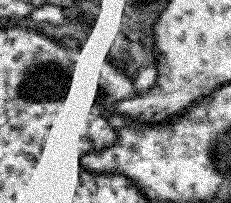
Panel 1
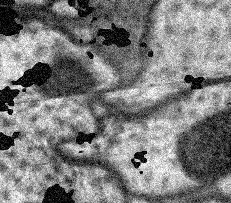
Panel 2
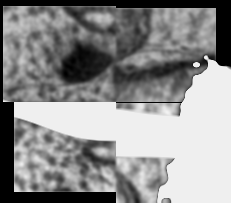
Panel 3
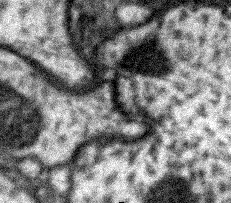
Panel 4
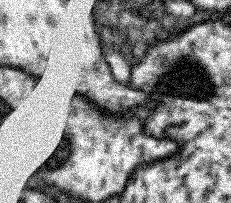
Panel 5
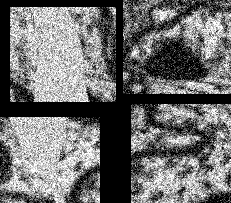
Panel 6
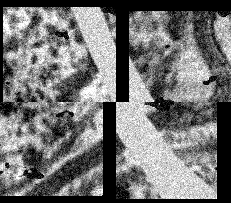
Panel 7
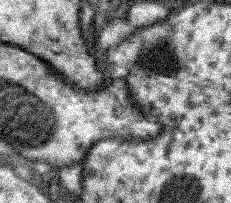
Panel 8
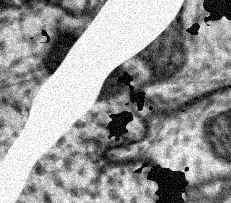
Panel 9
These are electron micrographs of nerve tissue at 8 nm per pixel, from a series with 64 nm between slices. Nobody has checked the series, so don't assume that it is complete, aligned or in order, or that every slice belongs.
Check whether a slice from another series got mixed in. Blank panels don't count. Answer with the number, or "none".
7

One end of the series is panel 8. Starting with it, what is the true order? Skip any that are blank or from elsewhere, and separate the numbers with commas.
8, 4, 3, 6, 9, 2, 1, 5

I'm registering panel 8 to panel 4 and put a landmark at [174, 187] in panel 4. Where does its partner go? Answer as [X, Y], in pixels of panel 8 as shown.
[189, 187]

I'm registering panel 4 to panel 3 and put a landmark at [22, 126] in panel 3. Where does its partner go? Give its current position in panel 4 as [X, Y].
[218, 115]

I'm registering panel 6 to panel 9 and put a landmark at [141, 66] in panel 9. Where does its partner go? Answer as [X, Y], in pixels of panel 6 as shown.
[135, 53]

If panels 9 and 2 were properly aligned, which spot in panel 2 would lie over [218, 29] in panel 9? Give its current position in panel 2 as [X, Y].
[192, 40]

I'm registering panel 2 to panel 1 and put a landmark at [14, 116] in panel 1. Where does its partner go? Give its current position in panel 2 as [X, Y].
[25, 107]

